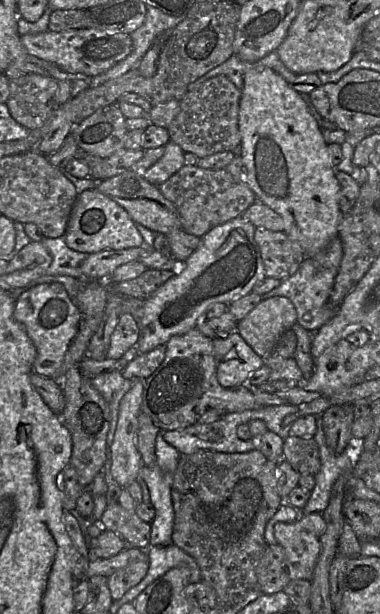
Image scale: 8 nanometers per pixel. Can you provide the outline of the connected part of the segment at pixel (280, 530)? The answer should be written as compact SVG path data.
M322 513L300 514L292 523L279 522L274 535L285 552L285 566L291 580L311 580L321 550L326 522Z

